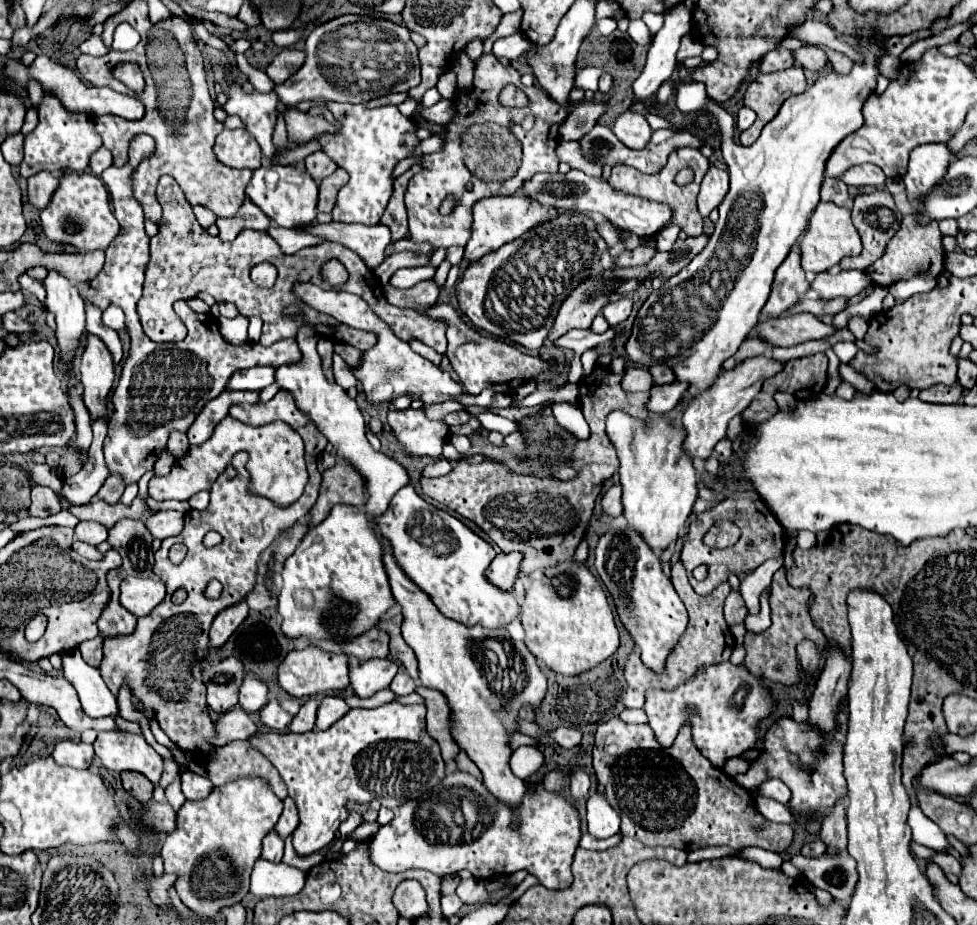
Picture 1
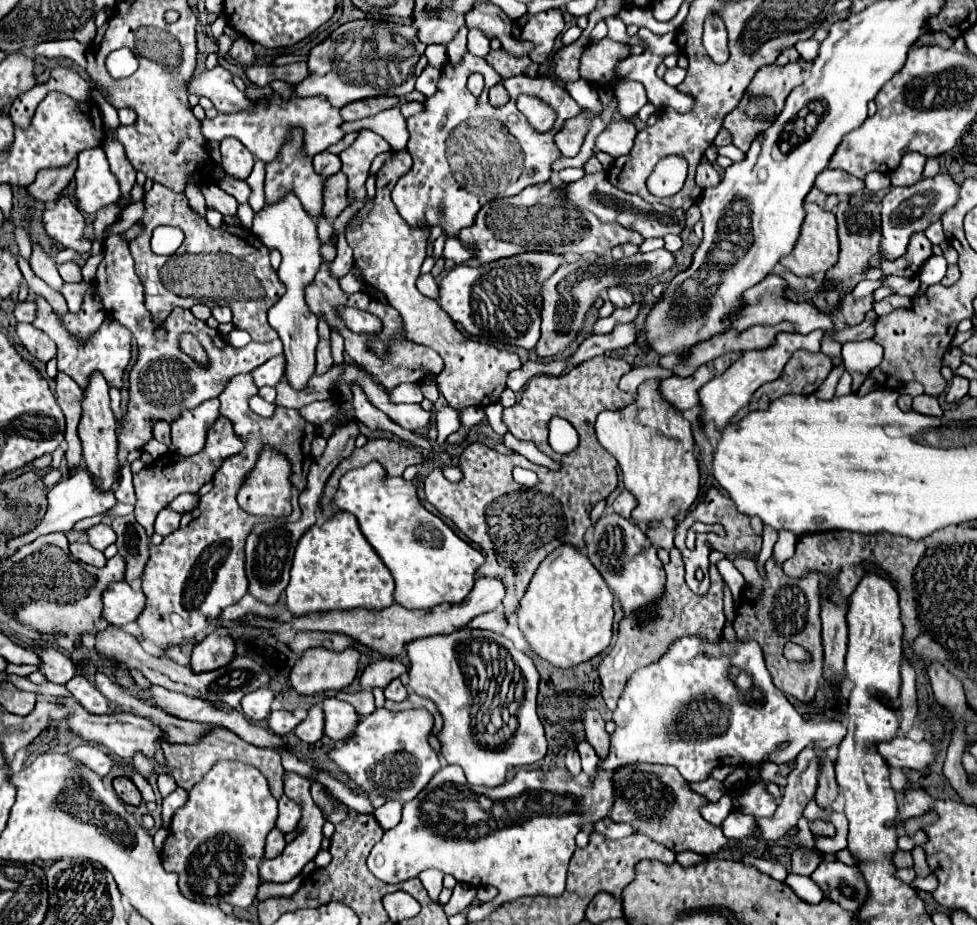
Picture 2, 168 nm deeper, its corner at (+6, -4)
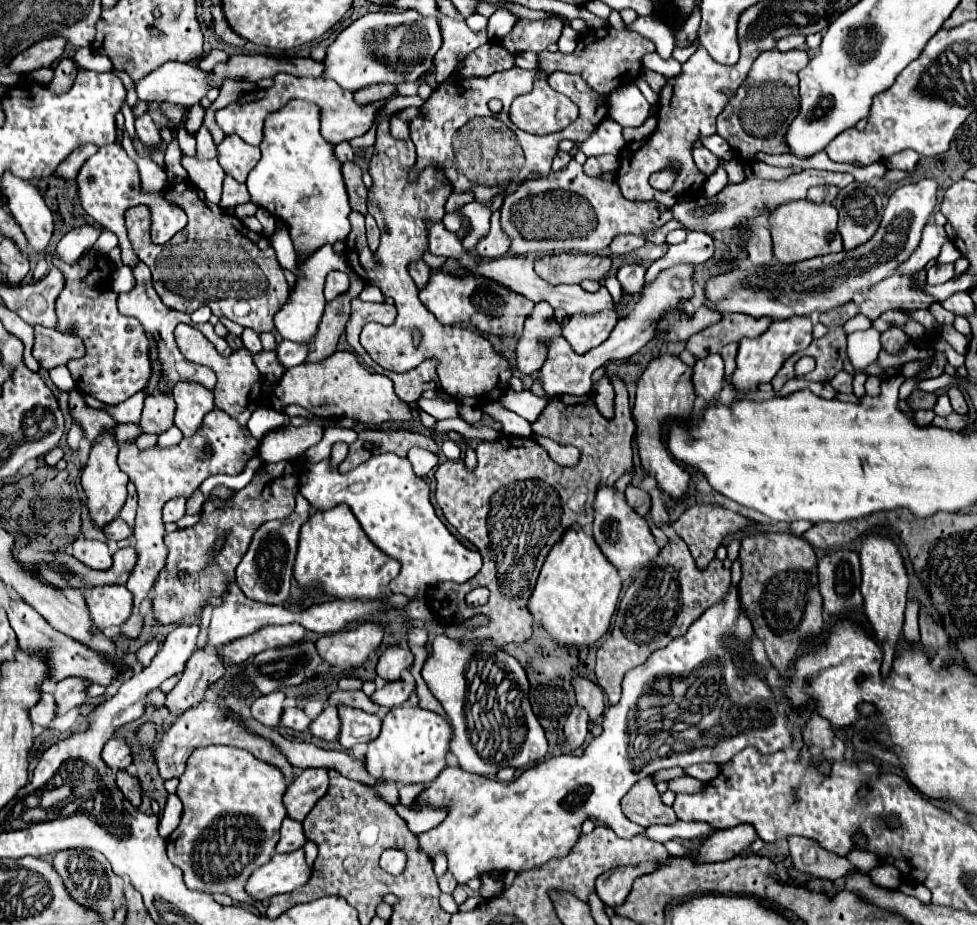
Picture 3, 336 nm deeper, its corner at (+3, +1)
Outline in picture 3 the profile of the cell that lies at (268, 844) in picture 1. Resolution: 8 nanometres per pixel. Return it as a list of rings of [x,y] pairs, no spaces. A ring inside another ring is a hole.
[[[286,817],[280,829],[280,841],[276,845],[278,853],[292,853],[296,849],[302,849],[306,843],[304,831],[302,831],[302,823]]]

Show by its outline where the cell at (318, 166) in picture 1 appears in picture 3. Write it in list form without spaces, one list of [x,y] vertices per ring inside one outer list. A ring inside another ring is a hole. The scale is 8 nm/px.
[[[344,141],[344,143],[336,145],[336,147],[334,147],[334,151],[336,151],[336,157],[338,157],[342,163],[346,163],[346,161],[352,161],[352,159],[354,159],[354,151],[352,151],[352,147],[350,147],[350,143],[348,143],[348,141]]]

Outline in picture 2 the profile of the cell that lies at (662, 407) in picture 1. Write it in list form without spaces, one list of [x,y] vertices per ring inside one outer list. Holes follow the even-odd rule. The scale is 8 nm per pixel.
[[[699,366],[691,376],[687,378],[677,378],[671,376],[667,380],[661,382],[661,396],[665,402],[669,402],[675,410],[685,412],[693,406],[697,406],[697,390],[709,382],[713,378],[713,374],[709,372],[707,366]]]

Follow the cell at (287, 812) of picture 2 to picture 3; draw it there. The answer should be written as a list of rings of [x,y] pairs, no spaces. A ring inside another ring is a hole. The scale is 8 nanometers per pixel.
[[[324,767],[304,769],[284,795],[288,817],[304,821],[304,817],[314,809],[314,805],[326,795],[326,791],[328,791],[328,771]]]

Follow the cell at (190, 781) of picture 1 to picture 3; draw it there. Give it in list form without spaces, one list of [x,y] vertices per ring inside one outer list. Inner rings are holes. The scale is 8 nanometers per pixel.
[[[168,795],[168,803],[164,807],[164,813],[162,813],[162,819],[158,825],[158,831],[164,839],[168,839],[170,833],[176,829],[176,825],[180,823],[180,815],[182,815],[180,799],[176,795]]]

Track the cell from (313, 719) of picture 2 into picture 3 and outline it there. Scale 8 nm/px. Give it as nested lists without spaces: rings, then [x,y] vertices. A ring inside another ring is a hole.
[[[326,707],[310,725],[310,733],[324,741],[336,741],[340,733],[340,717],[336,707]]]

